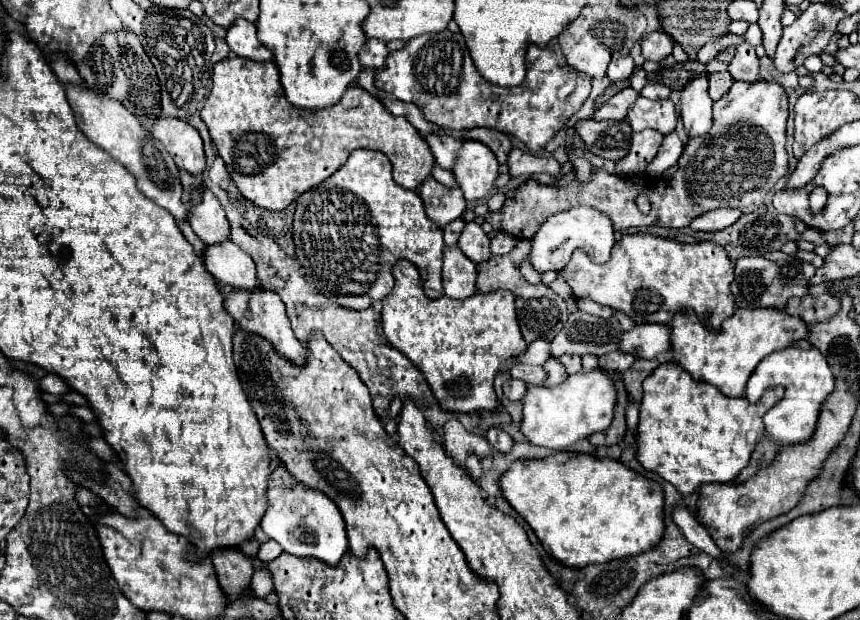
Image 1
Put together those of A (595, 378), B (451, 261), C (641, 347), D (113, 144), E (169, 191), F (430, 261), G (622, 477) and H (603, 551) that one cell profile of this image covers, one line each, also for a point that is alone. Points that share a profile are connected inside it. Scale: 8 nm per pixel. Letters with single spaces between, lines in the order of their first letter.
A
B
C
D E
F
G H

